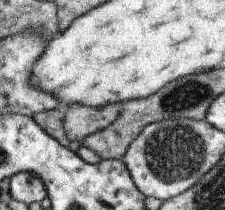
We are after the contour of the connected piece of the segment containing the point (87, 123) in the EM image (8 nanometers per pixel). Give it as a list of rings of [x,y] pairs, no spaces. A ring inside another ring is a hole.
[[[121,102],[105,104],[101,108],[71,104],[69,108],[64,108],[63,132],[69,141],[81,143],[87,136],[107,128],[121,110]]]

